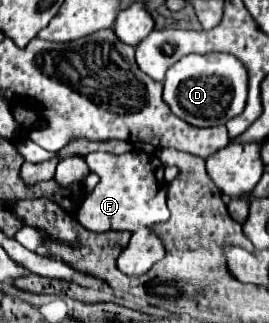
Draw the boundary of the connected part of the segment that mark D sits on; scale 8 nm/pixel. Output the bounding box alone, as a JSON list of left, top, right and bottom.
[163,53,247,127]

